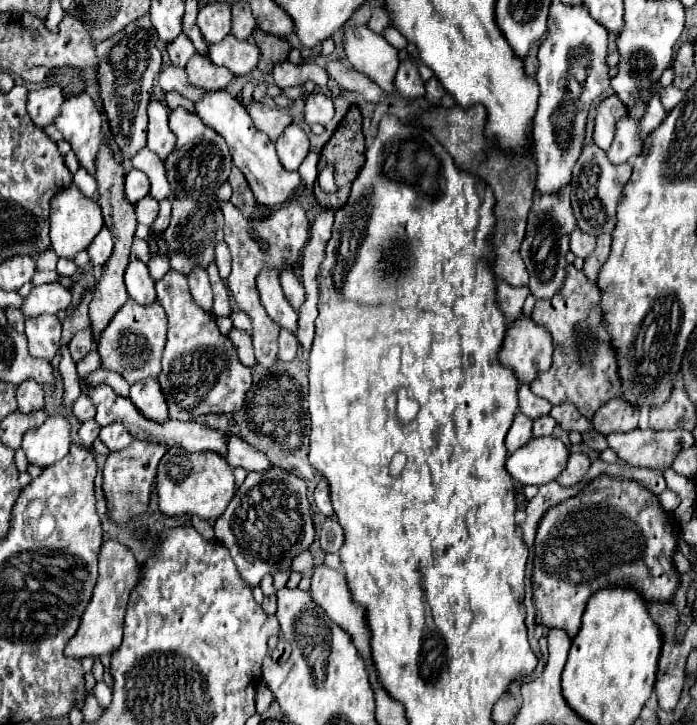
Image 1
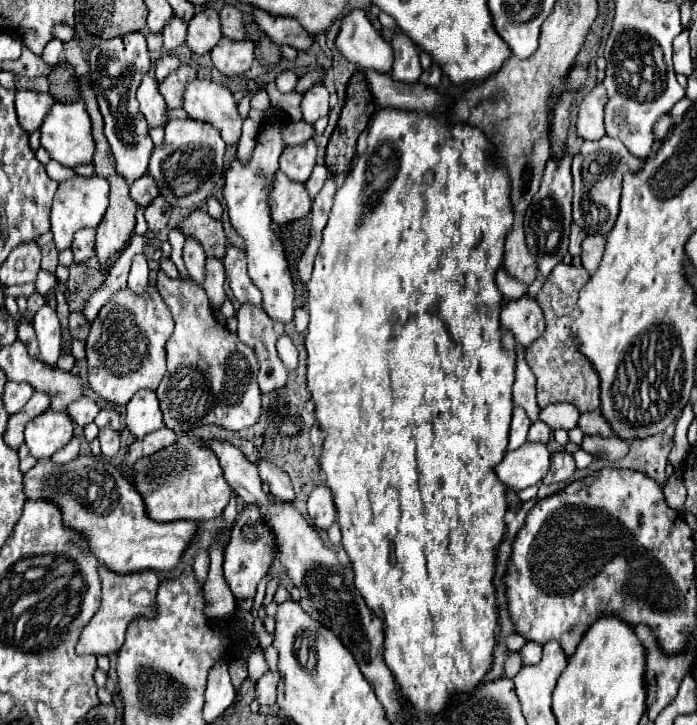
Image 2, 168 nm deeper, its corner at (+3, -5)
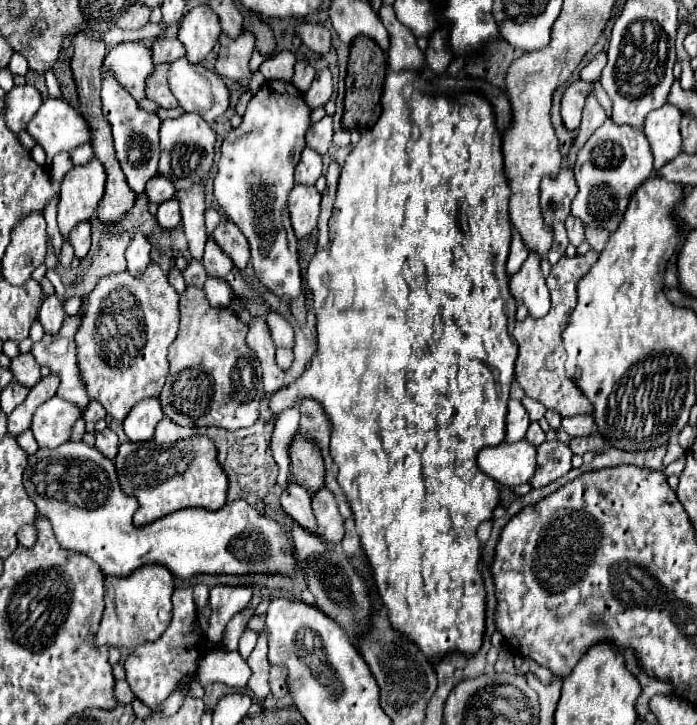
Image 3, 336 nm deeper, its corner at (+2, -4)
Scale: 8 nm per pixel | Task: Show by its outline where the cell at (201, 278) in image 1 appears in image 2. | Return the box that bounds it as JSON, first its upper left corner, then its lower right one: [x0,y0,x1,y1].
[183,236,205,286]

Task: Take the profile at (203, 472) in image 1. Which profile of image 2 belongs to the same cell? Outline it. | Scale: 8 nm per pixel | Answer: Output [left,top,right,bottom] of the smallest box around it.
[133,436,231,522]

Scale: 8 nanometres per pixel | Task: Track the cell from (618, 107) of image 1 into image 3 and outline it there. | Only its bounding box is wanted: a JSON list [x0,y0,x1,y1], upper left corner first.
[562,81,590,131]

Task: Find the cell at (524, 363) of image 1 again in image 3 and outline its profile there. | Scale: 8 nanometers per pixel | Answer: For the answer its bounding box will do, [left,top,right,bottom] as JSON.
[510,255,550,319]

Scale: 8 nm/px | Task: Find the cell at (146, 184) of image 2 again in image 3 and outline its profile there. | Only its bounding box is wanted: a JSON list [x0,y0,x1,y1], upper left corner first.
[146,175,176,203]

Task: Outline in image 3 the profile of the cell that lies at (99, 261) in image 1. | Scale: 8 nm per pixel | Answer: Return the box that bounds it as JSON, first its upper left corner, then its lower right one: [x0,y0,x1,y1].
[68,221,90,259]

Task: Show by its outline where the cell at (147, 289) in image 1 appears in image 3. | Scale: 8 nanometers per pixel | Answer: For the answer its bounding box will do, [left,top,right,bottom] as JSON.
[126,233,150,277]

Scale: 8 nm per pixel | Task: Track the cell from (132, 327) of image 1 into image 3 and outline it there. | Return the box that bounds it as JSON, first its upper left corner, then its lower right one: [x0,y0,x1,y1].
[76,263,180,419]

